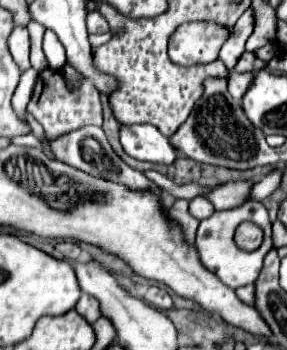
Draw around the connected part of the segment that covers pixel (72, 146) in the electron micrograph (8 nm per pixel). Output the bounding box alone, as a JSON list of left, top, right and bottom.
[48,125,154,187]

